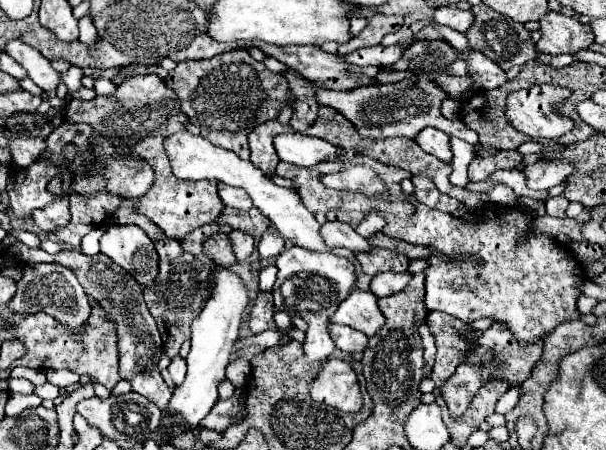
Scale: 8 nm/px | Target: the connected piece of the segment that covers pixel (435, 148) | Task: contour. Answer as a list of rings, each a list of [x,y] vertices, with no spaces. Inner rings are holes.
[[[425,127],[425,129],[417,135],[415,141],[417,141],[417,145],[419,145],[425,153],[435,155],[435,157],[441,159],[443,163],[449,163],[449,165],[451,165],[453,153],[451,153],[451,149],[449,149],[449,137],[447,137],[443,131]]]

